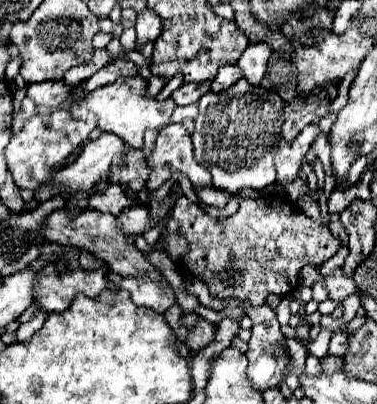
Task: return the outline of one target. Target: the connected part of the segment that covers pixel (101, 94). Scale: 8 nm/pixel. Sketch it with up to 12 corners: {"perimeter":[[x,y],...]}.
{"perimeter":[[118,78],[70,106],[100,130],[142,148],[144,132],[170,124],[170,98],[146,98],[146,80]]}

